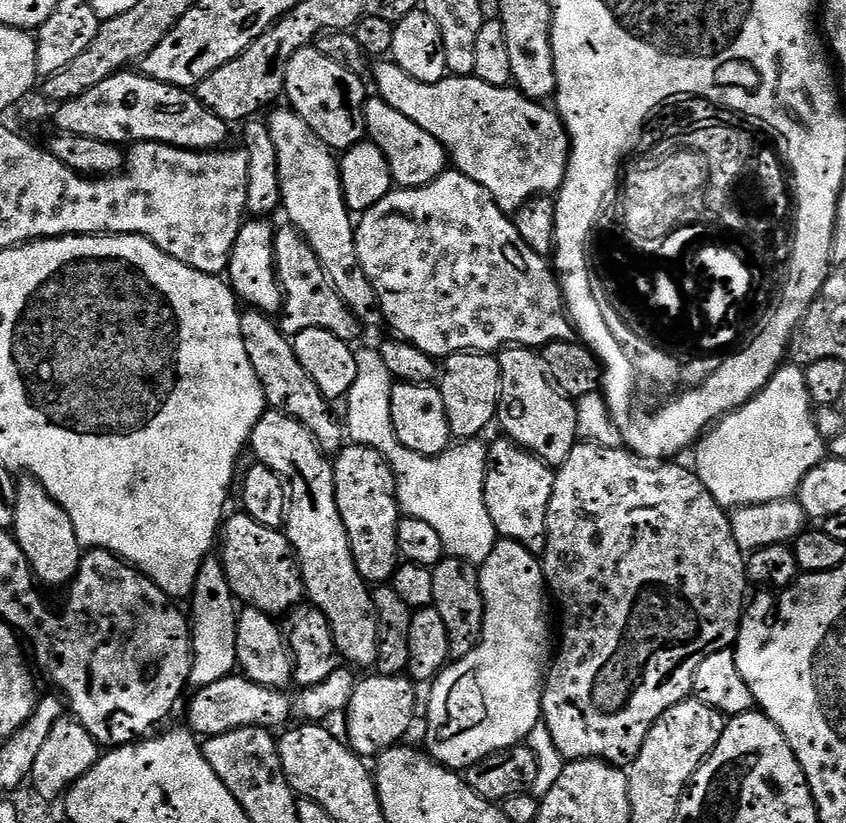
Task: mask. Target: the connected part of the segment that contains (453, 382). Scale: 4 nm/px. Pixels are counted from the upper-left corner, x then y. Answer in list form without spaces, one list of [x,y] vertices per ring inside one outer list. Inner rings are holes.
[[[453,352],[443,361],[438,387],[446,406],[446,418],[450,422],[453,437],[460,442],[479,437],[480,431],[496,420],[496,411],[500,408],[500,361],[495,355],[483,352]]]

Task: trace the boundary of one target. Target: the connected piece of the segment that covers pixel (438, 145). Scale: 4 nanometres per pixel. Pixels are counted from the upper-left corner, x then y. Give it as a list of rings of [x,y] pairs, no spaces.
[[[373,98],[365,103],[364,127],[367,139],[382,150],[396,188],[421,188],[437,180],[449,167],[450,157],[442,142],[438,142],[434,134],[426,134],[418,122],[410,122],[406,114],[394,110],[394,106],[382,99]]]

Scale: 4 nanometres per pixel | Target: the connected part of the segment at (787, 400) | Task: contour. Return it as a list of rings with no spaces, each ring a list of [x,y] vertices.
[[[791,367],[779,368],[760,393],[745,402],[742,407],[733,408],[727,416],[721,416],[711,431],[703,437],[702,442],[695,445],[696,477],[726,510],[749,508],[755,504],[795,497],[800,491],[800,483],[806,478],[806,474],[810,474],[814,466],[818,466],[826,459],[826,441],[821,438],[816,429],[814,405],[806,390],[804,368]]]

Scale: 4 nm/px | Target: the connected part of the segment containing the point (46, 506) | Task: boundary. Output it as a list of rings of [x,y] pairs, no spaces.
[[[27,474],[16,480],[16,513],[11,531],[41,585],[61,589],[71,585],[80,569],[82,555],[78,534],[74,534],[74,522],[70,522],[70,514],[54,502],[39,480]]]

